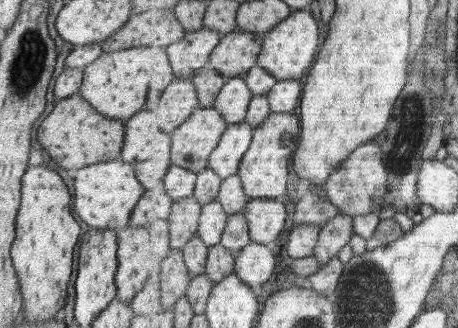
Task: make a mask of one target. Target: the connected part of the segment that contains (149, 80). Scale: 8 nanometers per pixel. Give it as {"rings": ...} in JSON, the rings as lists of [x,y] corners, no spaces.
{"rings":[[[137,46],[103,52],[84,69],[83,88],[79,94],[107,118],[126,120],[145,107],[146,100],[164,93],[177,79],[168,47]]]}

